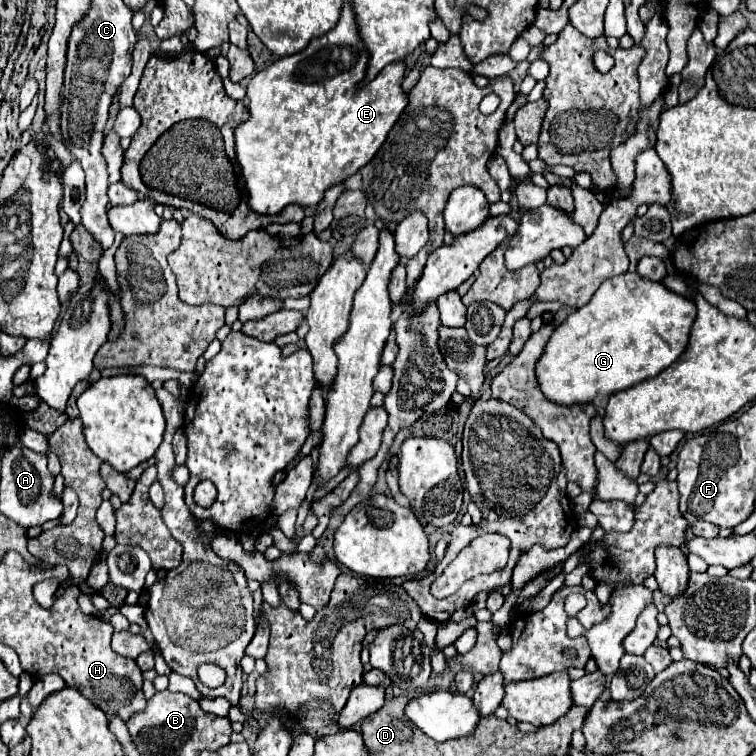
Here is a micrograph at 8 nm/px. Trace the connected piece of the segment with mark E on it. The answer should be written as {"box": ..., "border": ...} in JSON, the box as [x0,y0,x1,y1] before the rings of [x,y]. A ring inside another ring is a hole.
{"box":[235,1,407,215],"border":[[[349,1],[343,3],[339,23],[325,35],[313,39],[307,49],[283,57],[259,71],[247,85],[249,119],[235,129],[235,149],[241,173],[249,191],[249,207],[261,215],[277,215],[283,207],[297,203],[301,207],[317,205],[327,187],[345,181],[373,159],[385,143],[393,123],[407,107],[407,93],[401,89],[405,63],[389,63],[373,81],[359,87],[365,79],[369,51],[357,35],[357,21]]]}

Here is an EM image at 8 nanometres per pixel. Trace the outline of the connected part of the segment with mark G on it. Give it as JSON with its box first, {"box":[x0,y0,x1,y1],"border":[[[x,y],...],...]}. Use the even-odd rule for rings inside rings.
{"box":[537,271,695,405],"border":[[[629,271],[619,277],[611,277],[603,281],[603,285],[587,305],[571,313],[567,321],[563,321],[553,331],[545,353],[537,363],[537,379],[541,383],[541,391],[547,399],[561,405],[591,403],[597,397],[607,397],[645,379],[651,379],[667,369],[687,349],[695,317],[695,303],[683,295],[669,291],[663,283],[643,279],[641,275]]]}

